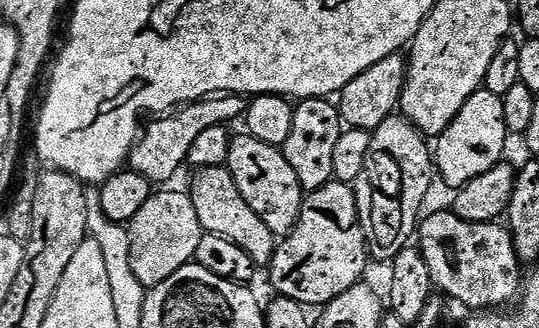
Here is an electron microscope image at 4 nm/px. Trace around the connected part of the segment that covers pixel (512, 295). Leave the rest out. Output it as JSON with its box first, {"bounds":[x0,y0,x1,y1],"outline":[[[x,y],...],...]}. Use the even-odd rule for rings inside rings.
{"bounds":[417,210,523,311],"outline":[[[449,210],[420,221],[417,243],[430,267],[434,286],[469,310],[493,311],[518,298],[523,273],[521,277],[521,262],[508,226],[497,221],[463,220]]]}

